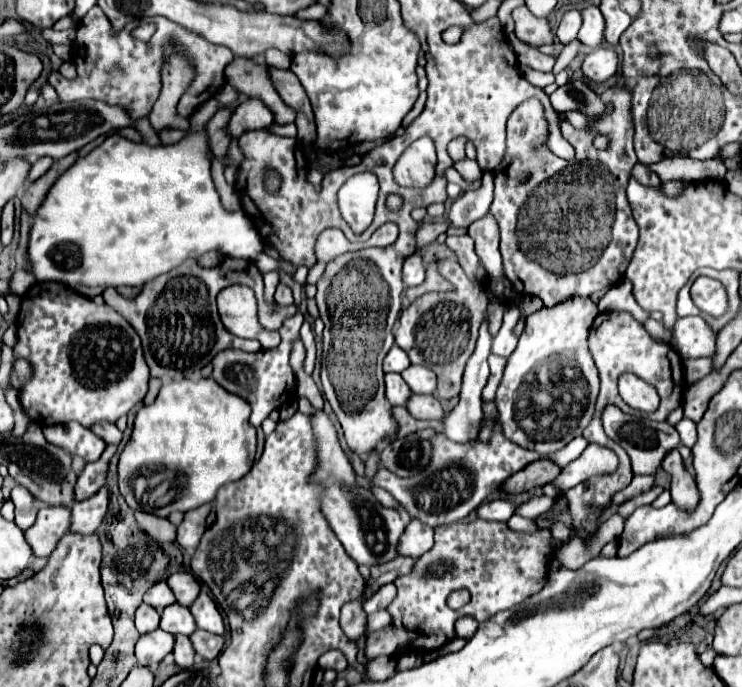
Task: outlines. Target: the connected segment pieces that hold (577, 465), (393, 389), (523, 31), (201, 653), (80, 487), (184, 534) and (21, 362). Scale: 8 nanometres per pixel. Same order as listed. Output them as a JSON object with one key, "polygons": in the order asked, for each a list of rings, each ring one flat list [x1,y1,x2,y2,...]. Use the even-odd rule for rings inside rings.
{"polygons":[[[589,444,577,460,569,462,561,470,561,474,555,478,555,486,569,490,577,486,579,482,585,482,591,476,611,474,617,470,617,466,619,462,613,450,607,450,605,446,599,446,599,444]],[[385,374,385,386,387,386,387,400,391,406,405,406,411,398,411,388,403,382,401,374]],[[519,6,513,10,513,20,515,20,515,34,523,36,525,42,533,44,533,46,541,46,541,44,551,44,553,42,553,34,549,28,549,22,543,18,533,16,527,6]],[[195,630,189,636,189,640,193,644,196,656,204,660,217,658,217,654,221,652,223,642,225,642,223,636,217,636,217,634,211,634,211,632,205,632,205,630]],[[107,445,97,462,91,462,91,464,85,466,85,470,81,472,77,486,75,486,75,500,85,500,85,498,93,496,103,486,109,462,116,451,116,446]],[[205,504,201,508,195,508,191,512,185,512,185,520,177,528,177,542,183,548,197,548,205,528,205,518,211,512,211,504]],[[15,358,15,360,13,360,13,372,11,372,11,376,9,376,9,378,11,378,11,386,13,386,15,390,21,390,21,388,25,386,25,382,29,382,31,374,33,374,31,364,27,364,25,358]]]}

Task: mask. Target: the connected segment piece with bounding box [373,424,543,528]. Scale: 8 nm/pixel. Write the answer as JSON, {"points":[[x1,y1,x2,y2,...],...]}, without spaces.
{"points":[[497,424,493,428,489,444,483,444,479,438,471,444,455,444,449,442,441,432,431,440,431,444,433,444,433,458,431,464,421,474,413,478,397,478,391,476,389,470,381,468,373,476,373,484,391,492,393,498,399,500,399,504,413,518,419,518,423,524,429,524,433,528,461,522,481,502,485,502,491,494,495,494,499,490,499,484,507,476,523,470,529,462,543,458,531,450,523,450,517,444,509,442,501,434]]}

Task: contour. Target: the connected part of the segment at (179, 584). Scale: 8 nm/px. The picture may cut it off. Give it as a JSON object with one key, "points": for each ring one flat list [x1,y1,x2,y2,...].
{"points":[[179,572,179,574,171,574,167,578,169,588,173,590,177,602,181,606,191,606,195,602,195,598,199,596,199,582,193,574,189,572]]}

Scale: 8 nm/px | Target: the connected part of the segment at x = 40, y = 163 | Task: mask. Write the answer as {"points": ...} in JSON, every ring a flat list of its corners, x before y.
{"points":[[39,158,37,162,33,162,31,170,29,170,29,176,27,176,27,184,35,182,35,178,41,178,51,168,51,164,53,164,51,158]]}

